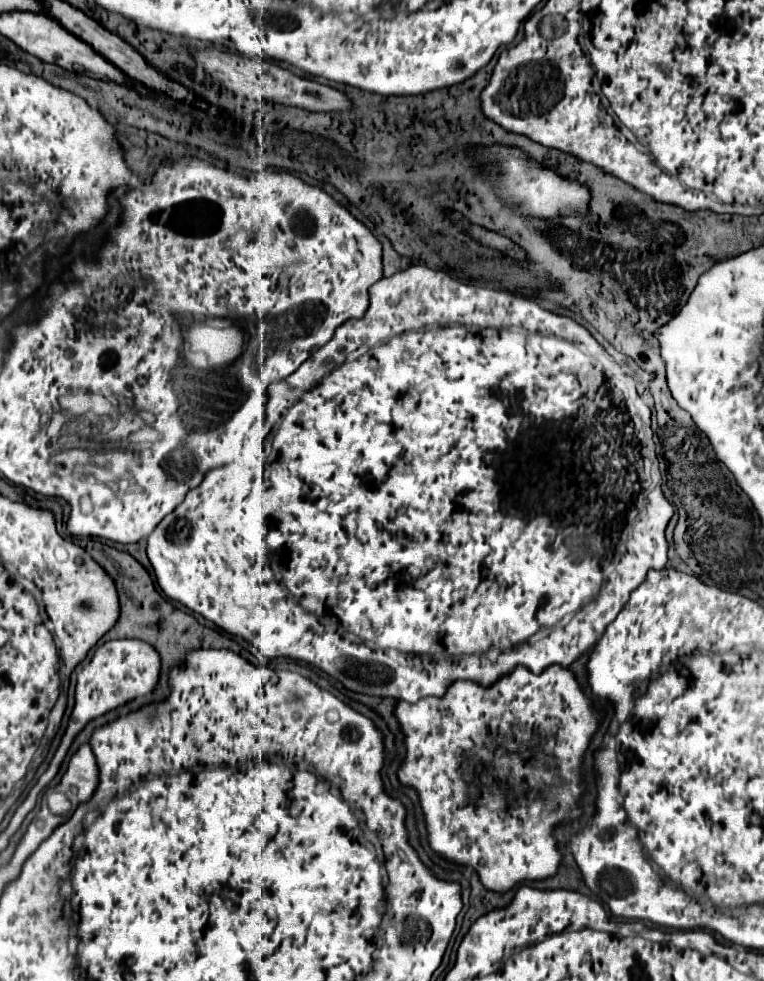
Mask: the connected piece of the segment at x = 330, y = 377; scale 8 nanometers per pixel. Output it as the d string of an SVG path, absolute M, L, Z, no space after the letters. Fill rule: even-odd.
M417 264L417 266L409 266L409 268L407 268L407 270L401 270L401 272L395 272L395 274L393 274L393 276L387 276L387 278L381 278L381 280L379 280L379 282L375 282L375 284L373 284L373 286L371 286L371 290L369 290L369 296L371 296L371 304L369 304L369 310L367 310L367 312L365 312L365 316L363 316L363 318L351 318L351 320L347 320L347 322L343 322L343 324L341 324L341 326L339 326L339 328L337 328L337 330L335 330L335 336L333 336L333 340L331 340L331 342L329 342L329 344L327 344L327 346L323 346L323 348L319 348L319 350L317 350L317 352L315 352L315 354L313 354L313 356L311 356L311 360L309 360L309 362L307 362L307 370L315 370L315 368L313 368L313 366L327 366L327 374L325 374L325 376L323 376L323 378L321 378L321 382L319 382L319 384L315 384L315 386L313 386L313 388L309 388L309 386L303 386L303 382L305 382L305 380L303 380L303 378L305 378L305 370L301 370L301 376L297 376L297 380L289 380L289 378L287 378L287 380L285 380L285 382L281 382L281 384L291 384L291 390L281 390L281 384L277 384L277 386L273 386L273 388L271 388L271 392L269 392L269 404L267 404L267 414L273 414L273 420L275 420L275 422L277 422L277 418L281 418L281 414L285 414L285 412L287 412L287 414L285 414L285 418L283 418L283 422L281 422L281 426L279 426L279 430L277 430L277 432L275 432L275 434L273 434L273 440L271 440L271 452L269 452L269 454L267 454L267 452L265 452L265 442L266 442L266 440L267 440L267 439L268 439L268 438L266 438L266 437L267 437L267 436L264 436L264 433L265 433L265 435L267 435L267 434L268 434L268 433L269 433L269 432L268 432L268 429L267 429L267 430L266 430L266 429L264 429L264 428L265 428L265 427L264 427L264 426L265 426L265 425L264 425L264 423L265 423L265 419L266 419L266 408L265 408L265 418L259 418L259 420L257 420L257 422L253 422L253 426L251 426L251 428L249 428L249 430L247 430L247 434L245 434L245 438L243 438L243 446L241 446L241 448L237 448L237 446L235 446L235 436L233 436L233 428L231 428L231 430L227 430L227 418L229 418L229 422L231 422L231 420L233 420L233 418L235 418L235 410L229 410L229 412L231 412L231 414L227 414L227 416L225 416L225 414L223 414L223 418L219 418L219 416L218 416L218 422L217 422L217 416L209 416L209 418L207 418L207 424L209 424L209 426L213 426L213 430L219 430L219 432L225 432L225 434L229 434L229 436L225 436L225 438L231 438L231 440L233 440L233 442L231 442L231 446L227 446L227 444L229 444L229 442L227 442L227 440L225 440L225 454L231 454L231 462L227 462L227 466L221 466L221 468L213 468L213 470L209 470L209 472L207 472L207 474L205 474L205 478L203 478L203 482L201 482L201 484L199 484L199 486L197 486L197 488L193 488L193 490L189 490L189 494L187 494L187 496L185 496L185 498L183 498L183 502L181 502L181 504L179 504L179 506L177 506L177 508L175 508L175 510L173 510L173 512L171 512L171 514L167 514L167 516L165 516L165 518L163 518L163 520L161 520L161 522L159 522L159 524L157 524L157 528L155 528L155 530L153 530L153 532L151 532L151 534L149 534L149 538L147 538L147 558L149 558L149 562L151 562L151 566L153 566L153 570L155 570L155 576L157 576L157 584L159 584L159 586L161 586L161 590L163 590L163 592L165 592L165 594L167 594L167 596L169 596L169 598L171 598L171 600L177 600L177 602L181 602L181 604L183 604L183 606L187 606L187 608L189 608L189 610L193 610L193 612L197 612L197 614L201 614L201 616L203 616L203 618L205 618L205 620L209 620L209 622L213 622L213 624L217 624L217 626L219 626L219 628L223 628L223 630L225 630L225 632L229 632L229 634L235 634L235 636L241 636L241 638L245 638L245 640L246 640L246 641L248 641L248 642L249 642L249 643L250 643L250 644L252 644L252 645L253 645L253 646L254 646L254 647L256 647L256 648L257 648L257 649L258 649L258 650L259 650L259 651L260 651L260 652L261 652L261 653L262 653L262 654L263 654L263 655L264 655L264 656L266 656L266 657L267 657L267 658L275 658L275 656L289 656L289 658L295 658L295 660L305 660L305 662L311 662L311 664L315 664L315 666L319 666L319 668L321 668L321 670L325 670L325 672L327 672L327 674L329 674L329 676L333 676L333 678L337 678L337 680L339 680L339 682L343 682L343 686L345 686L345 688L349 688L349 690L353 690L353 692L361 692L361 694L369 694L369 696L383 696L383 698L385 698L385 696L389 696L389 698L395 698L395 700L405 700L405 702L411 702L411 704L415 704L415 702L419 702L419 700L421 700L421 698L427 698L427 696L437 696L437 698L441 698L441 696L443 696L443 694L445 694L445 690L447 690L447 688L449 688L449 686L451 686L451 684L453 684L453 682L457 682L457 680L471 680L471 682L475 682L475 684L479 684L479 686L485 686L485 688L487 688L487 686L491 686L491 684L493 684L493 682L497 682L497 680L499 680L499 678L501 678L501 676L505 676L505 674L509 674L509 672L513 672L513 670L515 670L515 668L517 668L517 666L525 666L525 668L529 668L529 670L531 670L531 672L535 672L535 674L541 674L541 672L543 672L543 670L545 670L545 668L547 668L547 666L551 666L551 664L559 664L559 666L563 666L563 668L567 668L567 666L569 666L569 664L571 664L571 662L575 662L575 660L577 660L577 658L581 658L581 656L583 656L583 654L585 654L585 652L587 652L587 650L589 650L589 648L593 648L593 644L595 644L595 640L597 640L597 638L601 638L601 634L603 634L603 632L605 632L605 628L607 628L607 626L609 626L609 620L611 620L611 618L613 618L613 616L615 616L615 612L619 612L619 610L621 610L621 608L623 608L623 606L625 606L625 602L627 602L627 600L629 600L629 594L631 594L631 592L633 592L633 590L635 590L635 588L637 588L637 586L639 586L639 584L641 584L641 582L643 582L643 580L645 580L645 578L647 578L647 570L649 570L649 568L663 568L663 566L665 566L665 564L667 564L667 552L669 552L669 544L667 544L667 540L665 540L665 528L667 528L667 524L669 524L669 520L671 520L671 518L673 518L673 504L671 504L671 502L669 502L669 500L667 500L667 498L665 498L665 494L663 494L663 488L661 488L661 472L659 472L659 460L657 460L657 454L655 454L655 442L653 442L653 430L651 430L651 410L649 410L649 406L647 406L647 404L645 404L645 402L643 402L643 400L641 400L641 398L639 398L639 394L637 394L637 390L635 390L635 380L633 380L633 378L631 378L631 376L627 376L627 374L625 374L625 372L623 372L623 370L621 370L621 366L619 366L619 364L617 364L617 362L615 362L615 360L613 360L613 358L611 358L611 356L609 356L609 354L607 354L607 352L605 352L605 350L603 350L603 346L601 346L601 344L599 344L599 342L597 342L597 340L595 340L595 338L593 338L593 336L591 336L591 334L589 334L589 330L587 330L587 328L585 328L585 326L581 326L581 324L579 324L579 322L575 322L575 320L573 320L573 318L567 318L567 316L559 316L559 314L555 314L555 312L549 312L549 310L545 310L545 308L541 308L541 306L539 306L539 304L537 304L537 302L535 302L535 300L531 300L531 298L527 298L527 296L519 296L519 294L511 294L511 292L503 292L503 290L489 290L489 288L481 288L481 286L473 286L473 284L463 284L463 282L459 282L459 280L453 280L453 278L451 278L451 276L449 276L449 274L445 274L445 272L443 272L443 270L431 270L431 268L427 268L427 266L423 266L423 264ZM515 436L517 436L517 470L515 470L515 452L513 452L513 448L515 448ZM611 552L613 552L613 560L612 560L612 561L611 561L611 562L610 562L610 563L609 563L609 564L611 564L611 565L612 565L612 567L613 567L613 569L614 569L614 570L613 570L613 572L611 572L611 574L608 574L608 570L606 570L606 564L605 564L605 563L604 563L604 565L603 565L603 558L605 558L605 560L607 560L607 556L611 556ZM603 580L605 580L605 581L606 581L606 582L605 582L605 583L606 583L606 584L605 584L605 586L606 586L606 593L605 593L605 594L604 594L604 595L599 595L599 592L601 592L601 586L603 586Z

